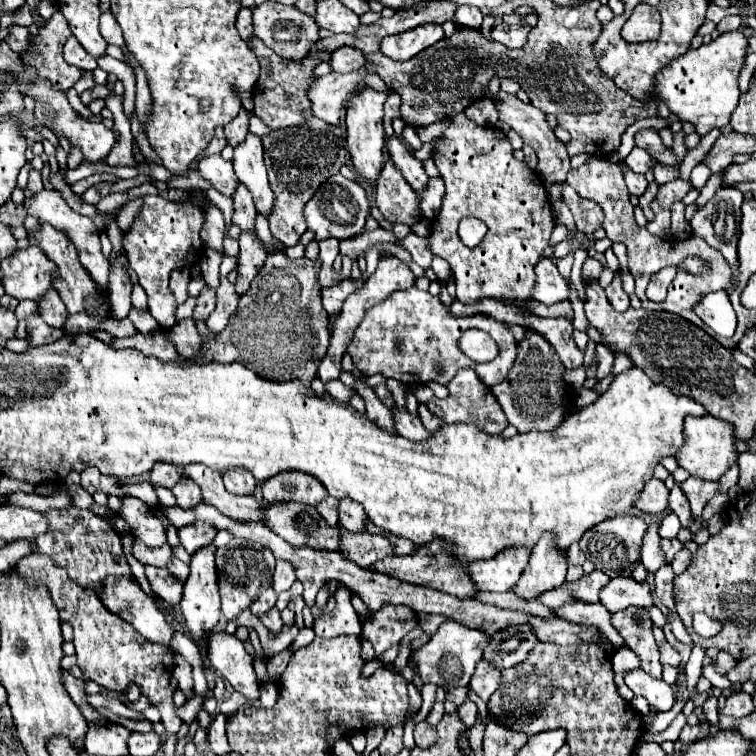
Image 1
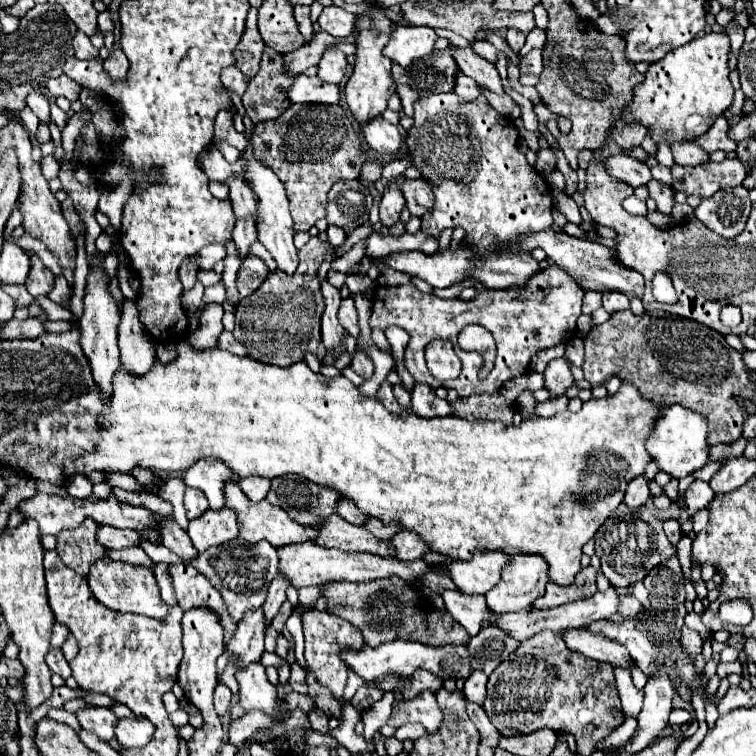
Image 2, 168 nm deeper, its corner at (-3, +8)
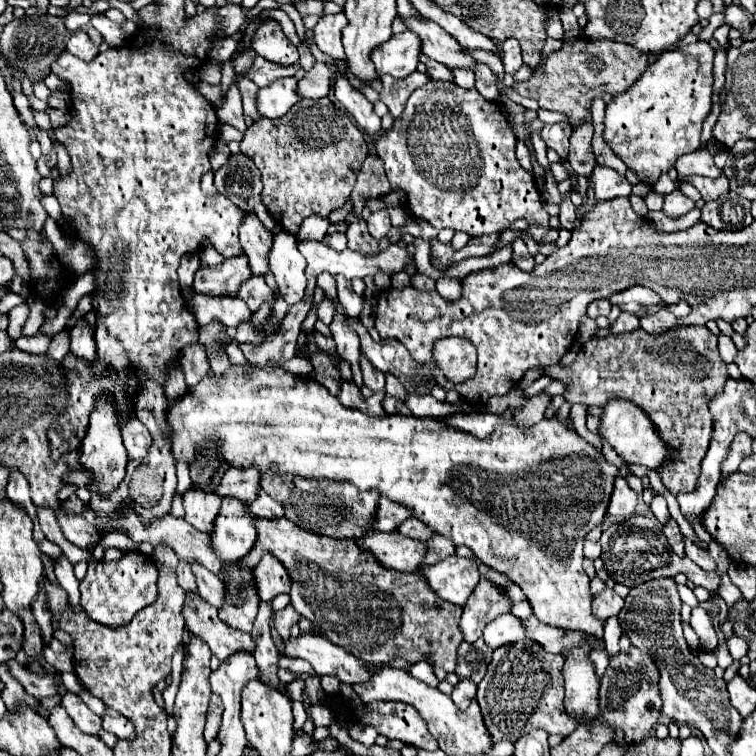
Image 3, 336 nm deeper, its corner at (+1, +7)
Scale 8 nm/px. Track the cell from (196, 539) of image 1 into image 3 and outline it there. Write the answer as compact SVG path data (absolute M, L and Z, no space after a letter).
M231 497L223 499L219 515L213 521L213 533L209 535L211 547L221 561L239 561L247 555L247 551L251 551L251 545L255 543L251 517L253 513L245 503Z

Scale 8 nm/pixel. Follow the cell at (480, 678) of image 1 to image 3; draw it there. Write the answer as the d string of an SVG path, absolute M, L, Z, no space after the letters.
M461 679L453 693L451 693L451 699L453 703L459 707L459 709L467 709L469 703L475 699L475 693L477 693L477 685L471 681L471 679Z

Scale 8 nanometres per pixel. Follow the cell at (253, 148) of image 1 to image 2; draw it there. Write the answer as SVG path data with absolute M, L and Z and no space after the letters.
M247 148L243 152L243 158L247 158L249 166L247 166L247 178L251 182L251 188L255 190L257 198L259 198L259 224L257 224L257 232L259 232L259 242L271 252L273 260L277 262L277 268L285 274L295 274L297 266L299 266L299 256L297 256L297 248L293 244L293 236L295 236L295 230L293 230L293 220L291 220L291 214L289 214L289 202L287 202L287 196L285 196L285 188L281 184L281 180L267 168L263 166L261 162L257 162L253 158L253 150Z

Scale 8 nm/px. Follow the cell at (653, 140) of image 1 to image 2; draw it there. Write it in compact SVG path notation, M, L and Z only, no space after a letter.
M697 142L673 144L671 150L675 156L675 164L679 164L679 166L701 166L701 164L709 162L709 154Z

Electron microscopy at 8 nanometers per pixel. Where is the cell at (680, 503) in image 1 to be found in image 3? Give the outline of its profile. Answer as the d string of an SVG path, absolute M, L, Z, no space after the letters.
M655 495L655 497L653 497L653 501L651 501L651 511L653 511L653 515L655 515L661 523L665 523L665 521L669 519L667 501L665 501L663 495Z

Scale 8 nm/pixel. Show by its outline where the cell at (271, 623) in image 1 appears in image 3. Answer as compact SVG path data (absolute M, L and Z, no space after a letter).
M287 605L285 609L275 613L275 629L285 641L289 639L289 627L293 623L297 623L297 621L299 621L299 615L297 615L297 611L291 605Z

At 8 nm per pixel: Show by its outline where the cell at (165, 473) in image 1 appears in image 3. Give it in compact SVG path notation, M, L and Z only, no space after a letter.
M227 469L219 485L215 487L215 493L219 497L235 497L241 503L251 501L255 493L259 491L259 473L255 469Z

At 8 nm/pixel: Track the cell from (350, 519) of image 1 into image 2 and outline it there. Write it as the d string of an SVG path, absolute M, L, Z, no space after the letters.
M369 518L369 522L365 526L369 532L373 532L381 540L391 540L397 532L403 530L399 524L383 524L381 520L375 520L375 518Z

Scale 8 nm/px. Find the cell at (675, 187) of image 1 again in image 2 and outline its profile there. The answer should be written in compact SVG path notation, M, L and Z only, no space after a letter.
M725 158L719 164L711 162L697 168L673 166L671 174L675 178L675 188L683 190L685 194L697 194L701 198L707 198L721 188L741 186L747 170L737 158Z

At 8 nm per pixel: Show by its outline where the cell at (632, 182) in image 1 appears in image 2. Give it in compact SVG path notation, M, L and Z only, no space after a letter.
M651 180L651 182L647 184L647 190L649 190L649 196L655 198L657 210L659 210L661 214L667 214L667 216L669 216L671 210L673 210L673 204L675 204L675 200L673 200L673 188L667 186L667 184L661 184L661 182L657 182L657 180Z

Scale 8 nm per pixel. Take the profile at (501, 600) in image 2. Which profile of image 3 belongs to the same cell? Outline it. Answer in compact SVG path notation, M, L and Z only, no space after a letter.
M481 577L461 615L459 625L463 629L463 639L469 643L477 641L483 633L483 627L499 613L507 613L509 609L511 599L507 595L507 589L487 577Z

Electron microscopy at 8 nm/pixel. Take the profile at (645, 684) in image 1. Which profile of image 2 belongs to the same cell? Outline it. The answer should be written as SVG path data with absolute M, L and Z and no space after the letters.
M571 628L563 636L567 648L581 652L587 658L617 664L625 670L631 670L631 662L625 660L625 646L617 640L609 640L601 634L593 634L587 628Z

